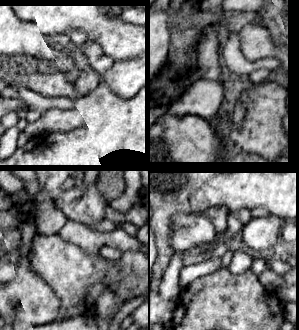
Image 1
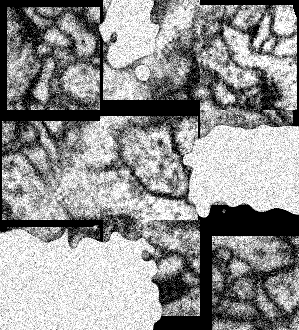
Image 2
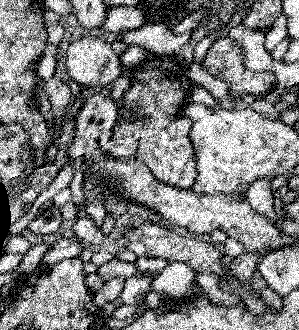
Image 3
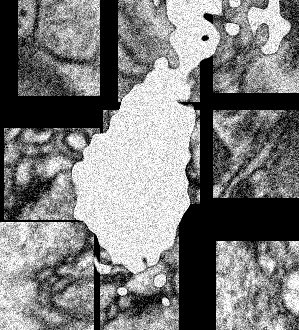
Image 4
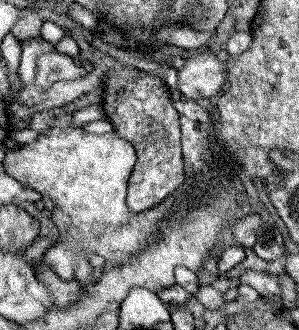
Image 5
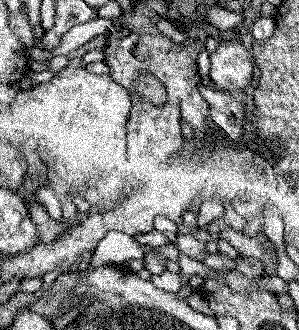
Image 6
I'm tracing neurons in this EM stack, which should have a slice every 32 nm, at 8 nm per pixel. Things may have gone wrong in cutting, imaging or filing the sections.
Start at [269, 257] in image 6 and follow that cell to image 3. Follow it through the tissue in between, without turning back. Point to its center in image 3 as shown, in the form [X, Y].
[65, 249]

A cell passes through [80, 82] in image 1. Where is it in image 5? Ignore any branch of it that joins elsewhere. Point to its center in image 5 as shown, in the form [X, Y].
[64, 294]

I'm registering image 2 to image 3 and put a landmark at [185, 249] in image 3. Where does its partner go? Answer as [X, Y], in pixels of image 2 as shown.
[183, 238]

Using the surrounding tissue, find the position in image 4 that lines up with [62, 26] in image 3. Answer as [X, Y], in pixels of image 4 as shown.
[273, 258]

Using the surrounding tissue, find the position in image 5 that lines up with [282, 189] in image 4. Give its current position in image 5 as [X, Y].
[225, 234]

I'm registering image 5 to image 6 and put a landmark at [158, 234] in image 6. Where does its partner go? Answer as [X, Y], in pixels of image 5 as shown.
[180, 289]

